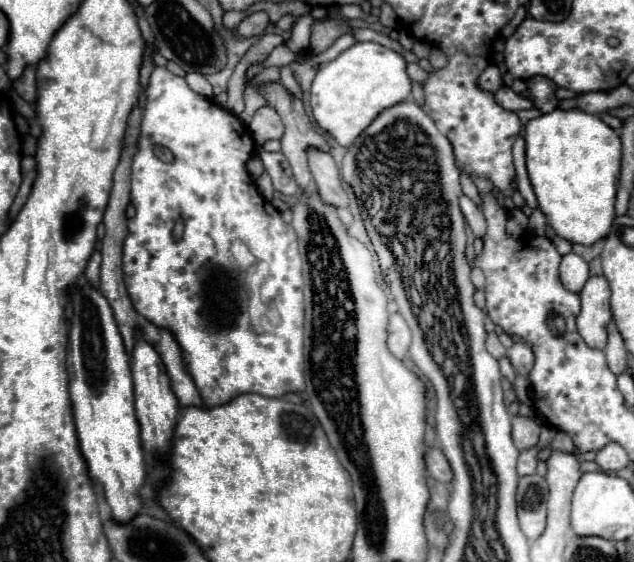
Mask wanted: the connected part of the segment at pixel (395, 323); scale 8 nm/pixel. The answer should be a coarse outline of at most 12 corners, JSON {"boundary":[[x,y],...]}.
{"boundary":[[400,313],[390,315],[388,349],[404,359],[410,347],[410,329]]}

